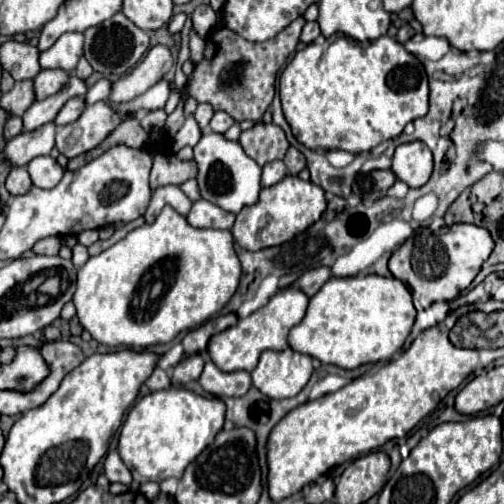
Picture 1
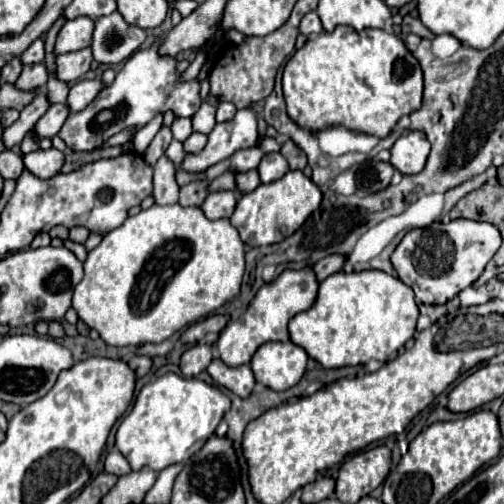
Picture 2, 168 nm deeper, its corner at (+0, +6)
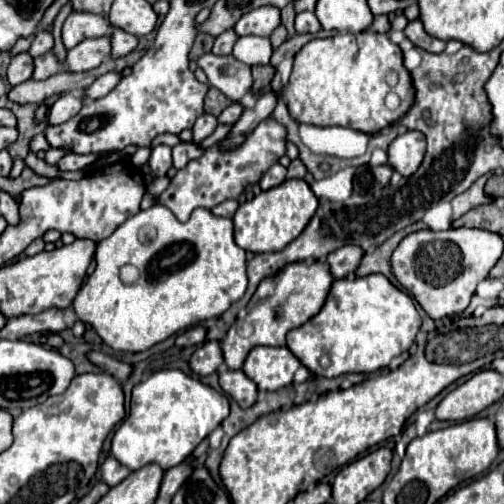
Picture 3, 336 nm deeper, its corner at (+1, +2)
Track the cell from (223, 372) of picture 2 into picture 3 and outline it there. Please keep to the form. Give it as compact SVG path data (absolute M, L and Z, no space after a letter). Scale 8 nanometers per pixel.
M224 371L220 375L220 387L226 395L236 399L240 407L254 405L256 401L256 383L244 371Z

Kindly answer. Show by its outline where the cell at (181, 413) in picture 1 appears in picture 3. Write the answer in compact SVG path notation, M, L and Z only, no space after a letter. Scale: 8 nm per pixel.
M158 371L138 383L130 399L130 415L112 437L112 455L130 471L158 463L164 471L180 465L192 455L196 445L206 439L230 413L224 393L178 371Z

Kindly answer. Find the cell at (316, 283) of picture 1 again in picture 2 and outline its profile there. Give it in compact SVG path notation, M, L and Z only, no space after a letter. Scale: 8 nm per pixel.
M335 253L335 255L323 257L321 261L317 261L317 263L313 265L313 269L315 269L315 273L317 273L317 279L319 279L319 281L325 281L329 275L343 271L343 265L345 265L345 257L341 257L341 255Z

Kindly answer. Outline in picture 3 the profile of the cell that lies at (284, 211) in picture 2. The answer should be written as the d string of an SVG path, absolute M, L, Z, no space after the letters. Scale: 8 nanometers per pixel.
M286 179L282 185L262 191L250 201L244 201L234 215L236 245L252 253L274 253L294 241L312 219L318 199L304 179Z

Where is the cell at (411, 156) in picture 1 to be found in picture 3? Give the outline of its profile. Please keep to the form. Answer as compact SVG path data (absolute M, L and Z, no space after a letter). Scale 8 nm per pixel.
M406 131L398 135L388 147L388 163L402 177L410 177L422 163L426 153L426 139L420 131Z

